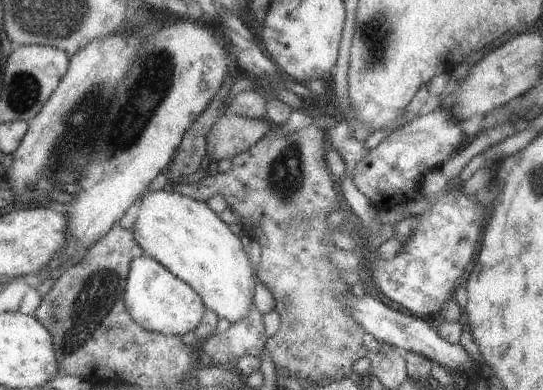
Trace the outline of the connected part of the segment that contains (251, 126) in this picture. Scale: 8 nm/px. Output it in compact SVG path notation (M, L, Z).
M221 115L208 130L205 138L206 155L210 162L233 158L247 150L270 129L266 118Z

